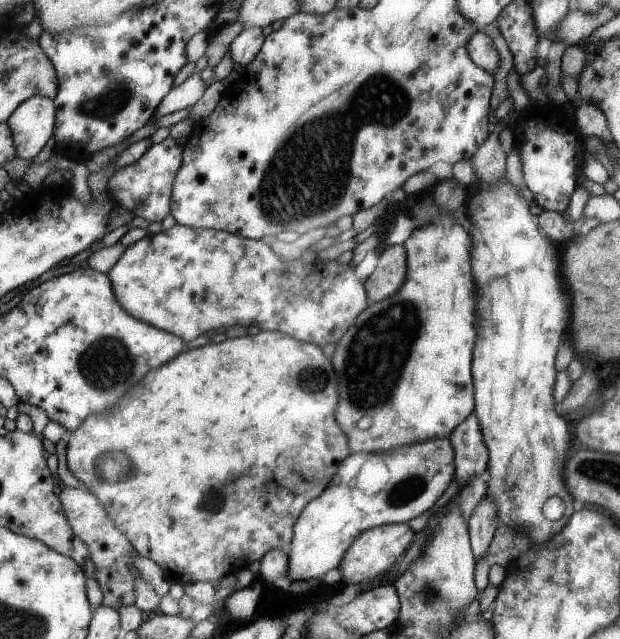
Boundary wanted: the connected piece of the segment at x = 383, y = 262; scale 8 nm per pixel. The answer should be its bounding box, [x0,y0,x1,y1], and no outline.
[364,245,407,303]

